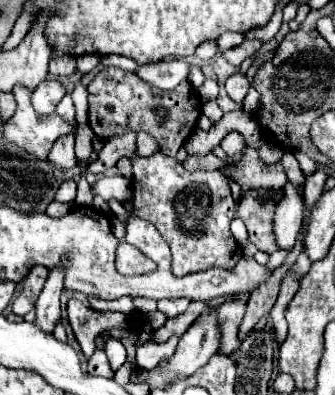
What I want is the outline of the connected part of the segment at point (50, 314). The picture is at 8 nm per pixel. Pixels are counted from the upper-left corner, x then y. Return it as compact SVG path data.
M55 268L51 270L47 282L45 282L45 288L37 300L37 306L35 306L35 324L37 328L41 328L43 332L53 332L57 320L61 318L61 310L59 310L59 296L61 296L61 290L63 290L63 268Z

